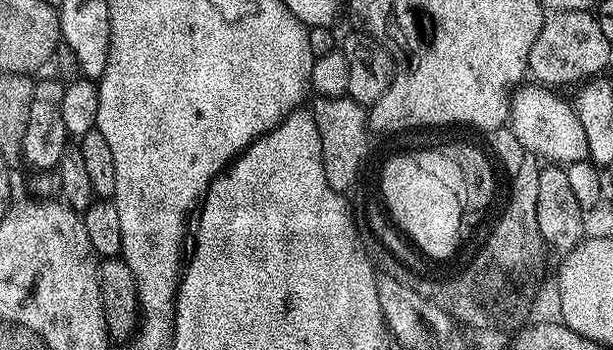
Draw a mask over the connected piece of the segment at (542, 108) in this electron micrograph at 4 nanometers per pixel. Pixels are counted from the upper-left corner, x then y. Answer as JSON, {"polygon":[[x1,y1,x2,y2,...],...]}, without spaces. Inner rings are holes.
{"polygon":[[528,84,513,93,509,112,509,127,522,142,525,152,532,152,541,161,556,166,567,166,588,159,586,134,573,105,554,96,551,89,536,84]]}

